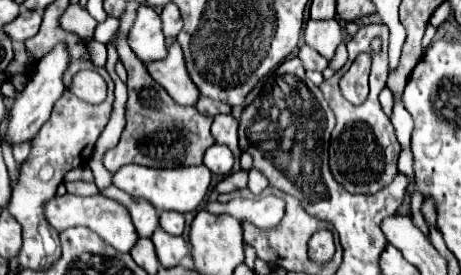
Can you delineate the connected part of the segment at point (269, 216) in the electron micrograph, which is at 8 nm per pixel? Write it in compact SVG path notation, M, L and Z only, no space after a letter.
M265 196L259 200L243 200L235 198L227 204L211 201L205 206L211 214L229 214L237 218L241 224L251 222L255 226L266 226L266 229L275 228L285 213L285 201L275 196Z

